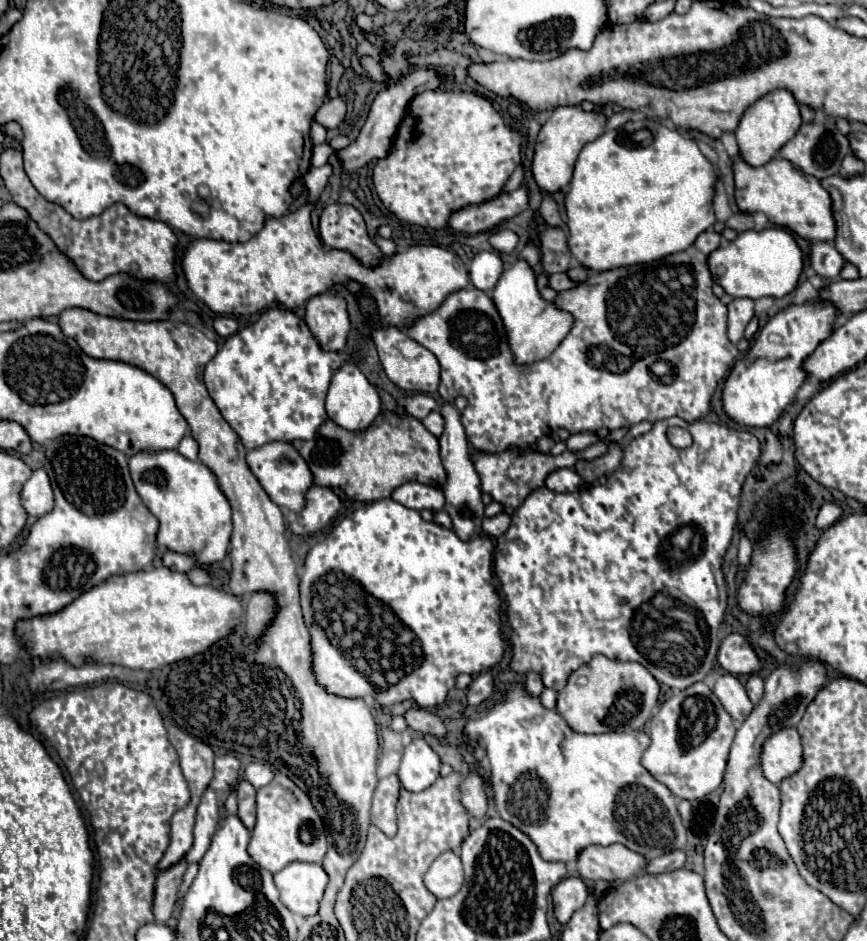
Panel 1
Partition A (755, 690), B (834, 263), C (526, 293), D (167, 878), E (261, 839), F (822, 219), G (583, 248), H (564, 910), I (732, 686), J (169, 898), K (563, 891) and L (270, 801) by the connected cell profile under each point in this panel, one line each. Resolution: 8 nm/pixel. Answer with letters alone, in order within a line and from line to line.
A
B
C
D J
E L
F
G
H K
I

